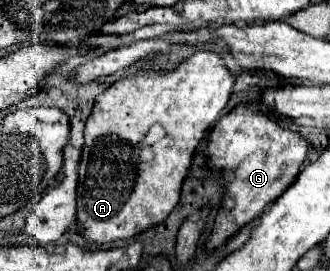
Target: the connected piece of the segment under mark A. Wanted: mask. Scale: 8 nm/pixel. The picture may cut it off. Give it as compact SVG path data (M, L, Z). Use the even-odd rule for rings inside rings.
M200 49L192 57L182 59L176 69L168 73L140 69L136 75L112 83L102 95L96 97L94 111L86 121L86 143L82 149L78 179L76 217L86 239L96 245L112 243L116 239L130 239L140 231L162 223L172 213L172 209L178 205L182 183L192 167L194 151L216 125L220 111L230 99L234 81L236 79L224 65L218 51ZM154 123L162 123L166 127L166 135L162 141L150 145L148 153L144 153L144 135Z

